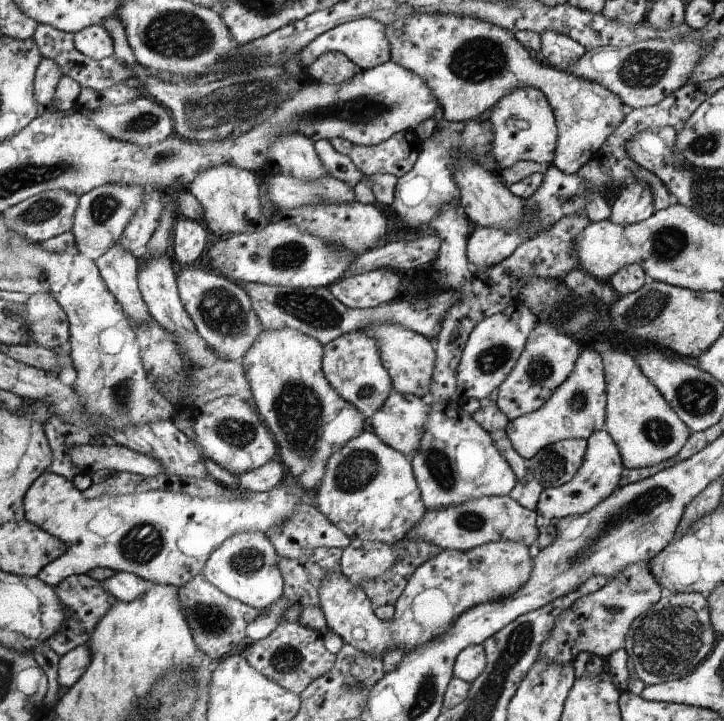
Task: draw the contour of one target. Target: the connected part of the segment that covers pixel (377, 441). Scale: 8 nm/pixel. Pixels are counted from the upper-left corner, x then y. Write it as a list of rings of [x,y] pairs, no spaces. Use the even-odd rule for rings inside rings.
[[[363,431],[356,439],[351,440],[343,450],[336,452],[329,459],[328,471],[317,489],[317,504],[321,512],[339,526],[349,538],[371,542],[397,544],[417,528],[425,518],[427,510],[420,485],[417,482],[412,461],[396,448],[385,444],[375,432]]]

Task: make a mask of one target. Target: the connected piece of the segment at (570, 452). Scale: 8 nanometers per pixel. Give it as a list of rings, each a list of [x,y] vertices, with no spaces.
[[[569,439],[543,448],[528,460],[528,469],[544,489],[557,488],[577,476],[583,466],[588,440]]]

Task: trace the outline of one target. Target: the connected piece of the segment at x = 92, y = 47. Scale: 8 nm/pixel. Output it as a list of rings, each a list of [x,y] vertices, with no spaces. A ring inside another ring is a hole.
[[[95,25],[74,34],[75,45],[82,53],[101,60],[116,54],[114,40],[104,25]]]

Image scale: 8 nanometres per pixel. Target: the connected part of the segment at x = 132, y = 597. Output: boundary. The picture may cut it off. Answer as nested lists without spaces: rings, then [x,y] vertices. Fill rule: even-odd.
[[[123,571],[115,572],[112,577],[105,579],[103,585],[119,601],[135,602],[139,600],[151,586],[151,581],[141,578],[138,574]]]

